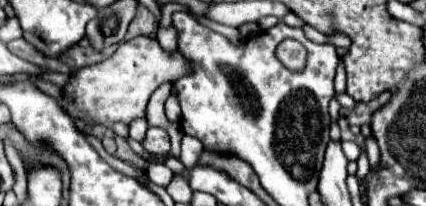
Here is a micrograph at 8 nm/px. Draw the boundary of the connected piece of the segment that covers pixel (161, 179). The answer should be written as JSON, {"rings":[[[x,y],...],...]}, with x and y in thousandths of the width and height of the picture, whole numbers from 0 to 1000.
{"rings":[[[352,796],[345,854],[364,893],[390,913],[406,864],[406,835],[387,796]]]}

